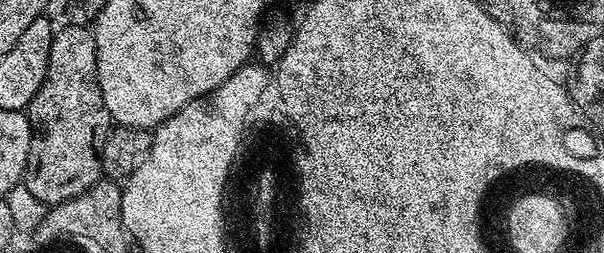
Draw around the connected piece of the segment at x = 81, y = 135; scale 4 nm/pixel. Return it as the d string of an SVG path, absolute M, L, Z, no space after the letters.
M71 23L68 27L55 31L49 49L49 65L45 69L45 81L41 81L41 89L37 89L37 97L33 97L25 114L31 126L31 144L22 185L38 201L46 205L64 203L85 193L99 182L103 175L101 149L105 137L112 129L113 120L101 97L97 77L97 45L94 30L90 26L82 27L79 23Z

